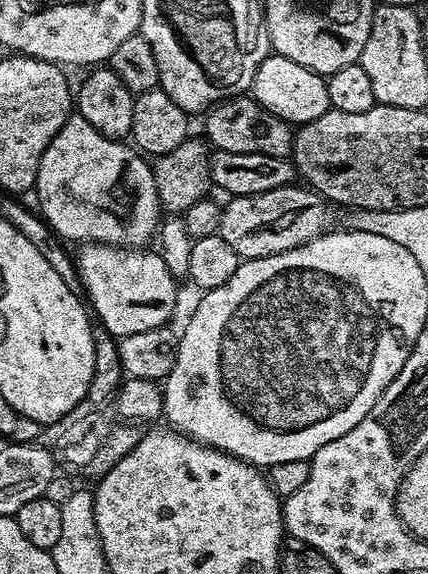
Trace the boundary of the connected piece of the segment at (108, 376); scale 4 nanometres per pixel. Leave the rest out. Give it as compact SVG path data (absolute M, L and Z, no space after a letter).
M96 316L90 319L92 326L92 344L95 346L95 370L92 371L91 384L87 388L87 394L75 404L75 406L55 422L44 425L38 436L38 445L50 450L60 450L72 443L81 442L84 435L99 423L102 423L102 414L108 404L114 401L117 389L121 387L124 379L121 359L119 358L117 340L106 328L101 325L101 320Z

